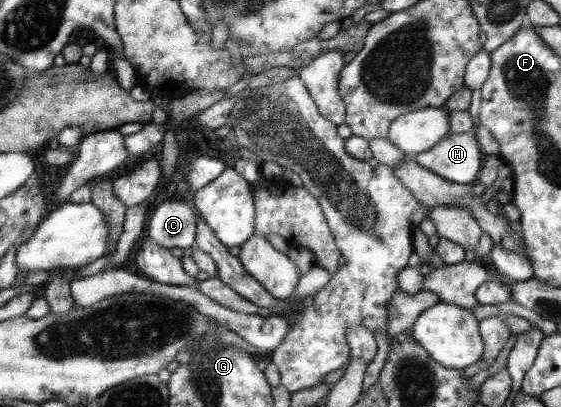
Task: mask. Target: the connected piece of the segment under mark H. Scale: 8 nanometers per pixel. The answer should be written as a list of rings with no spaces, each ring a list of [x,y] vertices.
[[[471,90],[471,100],[469,104],[469,114],[473,126],[462,133],[448,133],[436,146],[430,147],[429,150],[423,151],[421,154],[413,154],[413,160],[421,164],[422,167],[428,171],[434,173],[442,179],[449,180],[452,183],[457,184],[471,184],[475,183],[476,173],[481,169],[482,159],[480,159],[480,148],[479,143],[476,139],[477,129],[481,126],[479,122],[479,101],[480,101],[481,90]]]

